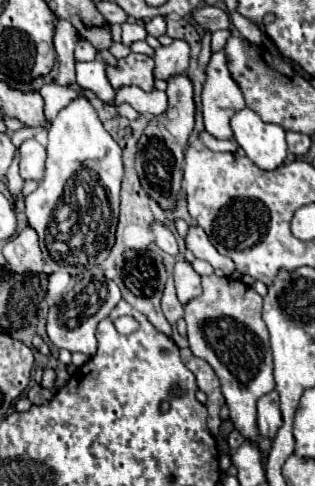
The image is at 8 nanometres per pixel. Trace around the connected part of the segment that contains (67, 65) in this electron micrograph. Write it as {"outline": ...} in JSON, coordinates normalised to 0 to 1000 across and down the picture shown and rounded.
{"outline":[[[184,41],[178,74],[171,74],[171,95],[184,111],[184,165],[178,165],[184,177],[222,177],[241,165],[241,148],[235,148],[241,86],[248,86],[241,58],[229,58],[229,49],[216,49],[210,41]]]}

